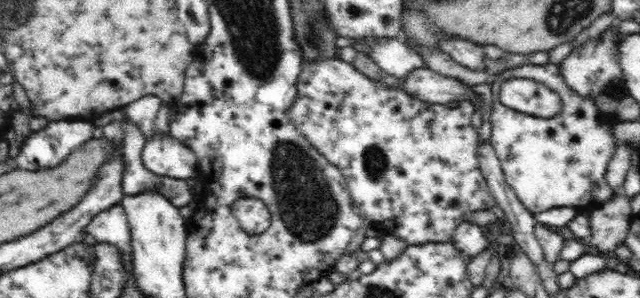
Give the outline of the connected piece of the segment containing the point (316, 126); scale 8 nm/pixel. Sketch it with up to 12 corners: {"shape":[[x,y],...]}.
{"shape":[[338,57],[303,64],[295,129],[357,213],[409,245],[495,206],[475,107]]}

